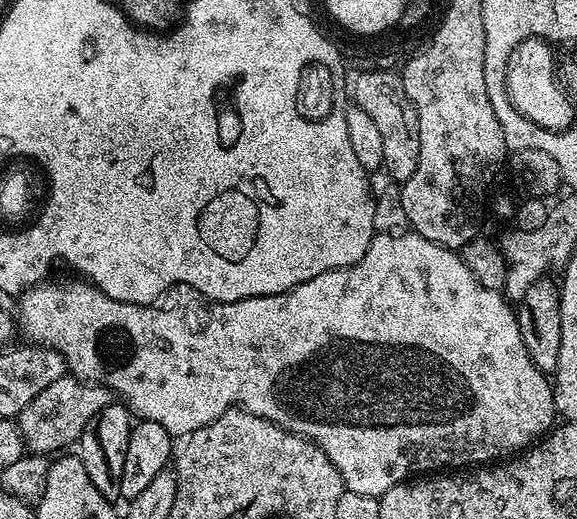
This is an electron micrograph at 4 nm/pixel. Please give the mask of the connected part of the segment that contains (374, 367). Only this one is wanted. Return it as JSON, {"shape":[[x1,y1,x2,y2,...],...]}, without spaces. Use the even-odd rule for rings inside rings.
{"shape":[[410,229,402,233,376,233,369,249,365,249,365,257,361,257,361,261,352,267,326,271,280,295,249,297,232,303,199,301,192,311,166,311,160,305,117,301,101,293,94,283,79,277,71,278,75,279,67,279,64,283,38,283,18,296,17,327,21,335,23,333,27,338,24,340,28,344,53,349,62,357,63,364,75,378,82,383,108,387,112,396,119,398,120,395,124,405,133,414,139,415,135,417,161,425,172,437,193,434,221,417,221,413,231,407,242,407,257,417,265,417,273,421,273,425,300,435,310,443,316,443,341,473,344,488,353,493,378,497,416,473,467,469,472,465,491,465,506,460,544,438,557,423,555,388,552,380,541,369,537,369,537,365,533,365,533,357,529,357,525,341,521,341,516,308,500,292,485,289,485,285,481,285,477,277,469,273,458,250,437,245]]}

